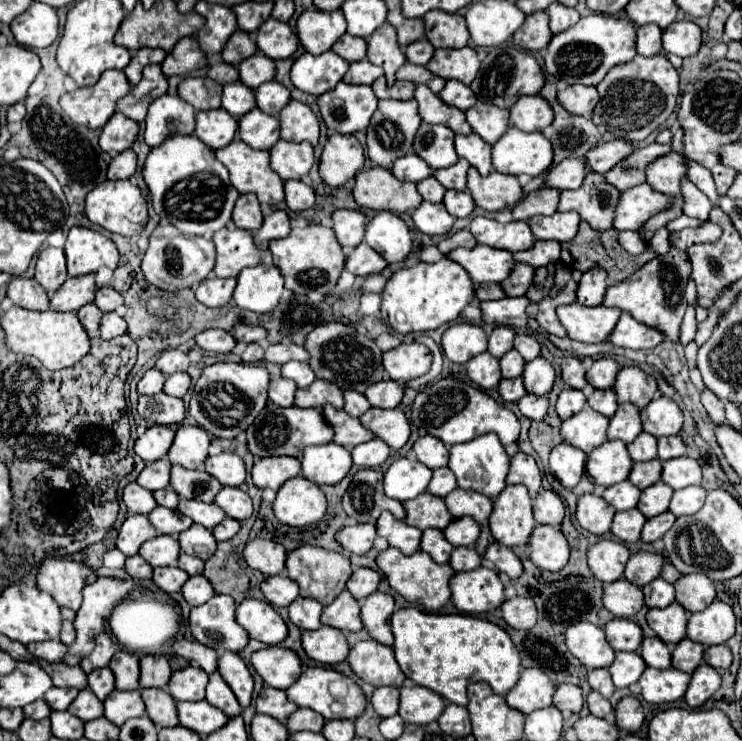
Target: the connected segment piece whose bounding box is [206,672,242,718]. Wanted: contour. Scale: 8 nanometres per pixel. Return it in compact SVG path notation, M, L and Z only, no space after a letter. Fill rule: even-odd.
M218 672L210 674L210 682L206 686L206 700L214 708L222 710L228 718L240 716L240 712L242 712L240 704L236 702L236 696L232 694L232 690L228 690L228 684L222 680L222 676Z

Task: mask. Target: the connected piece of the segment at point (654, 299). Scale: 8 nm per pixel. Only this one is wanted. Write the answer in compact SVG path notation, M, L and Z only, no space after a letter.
M670 248L666 256L656 256L654 260L646 262L636 274L626 278L620 284L614 284L604 294L604 306L616 306L622 312L634 316L634 320L660 330L668 340L680 340L680 324L686 312L686 298L684 288L690 276L690 262L686 252L678 248Z

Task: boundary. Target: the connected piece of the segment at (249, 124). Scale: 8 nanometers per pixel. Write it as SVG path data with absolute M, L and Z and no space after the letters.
M258 108L238 120L238 134L240 140L258 150L270 150L280 140L278 120L274 116L262 114Z

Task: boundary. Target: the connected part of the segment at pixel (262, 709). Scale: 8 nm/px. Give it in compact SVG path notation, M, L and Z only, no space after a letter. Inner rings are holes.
M262 688L262 692L256 698L256 710L258 714L268 714L282 724L288 720L288 716L296 710L298 706L286 698L284 690L276 688Z

